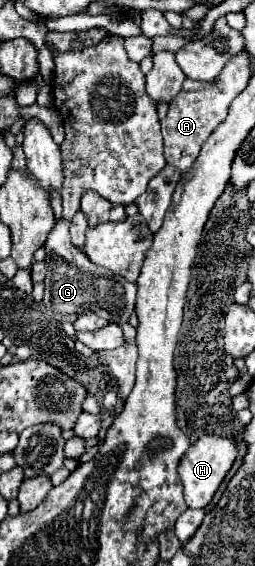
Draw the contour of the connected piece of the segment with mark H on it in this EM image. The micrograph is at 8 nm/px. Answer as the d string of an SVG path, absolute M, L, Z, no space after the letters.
M205 434L195 444L191 444L191 448L183 454L183 458L179 462L179 476L181 476L181 482L183 482L185 502L187 502L189 508L205 508L211 502L219 484L223 482L229 468L233 466L235 456L237 456L235 444L229 438L223 438L223 436Z

